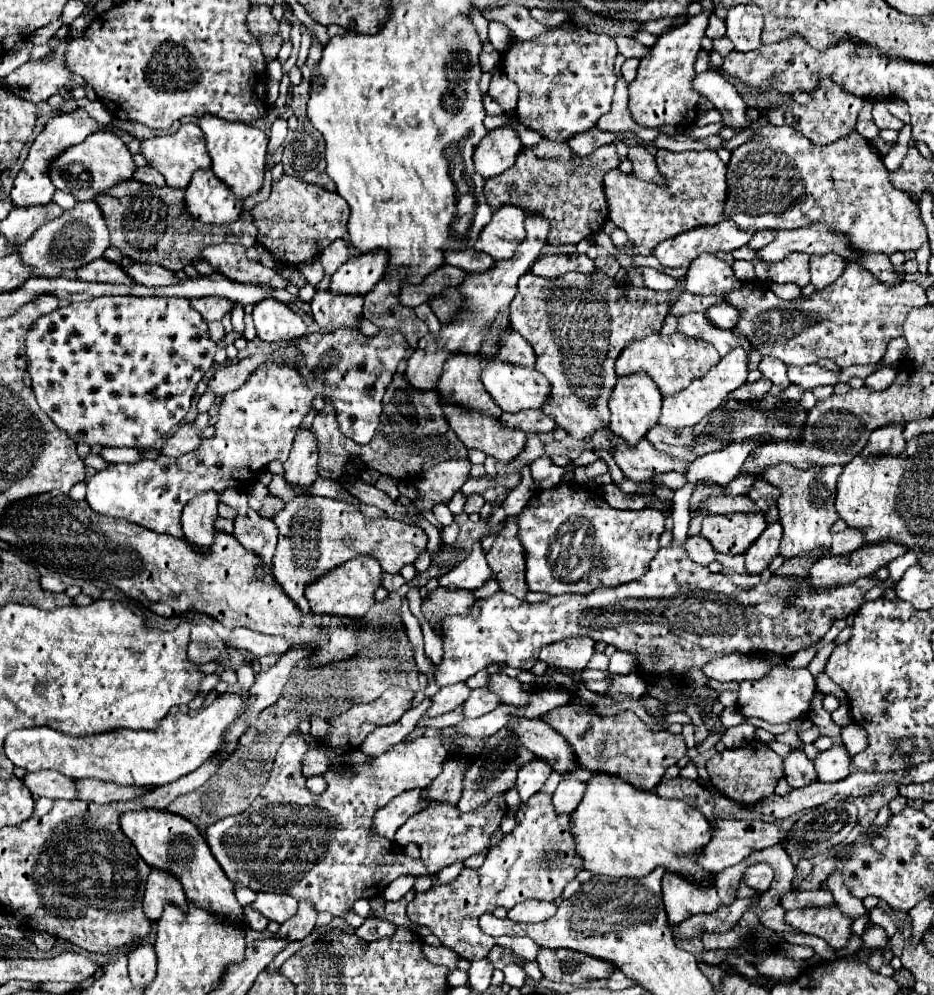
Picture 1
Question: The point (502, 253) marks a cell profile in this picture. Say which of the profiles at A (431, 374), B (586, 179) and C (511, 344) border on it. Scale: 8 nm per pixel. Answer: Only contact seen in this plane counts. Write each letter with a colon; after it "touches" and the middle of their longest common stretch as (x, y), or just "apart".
A: touches (519, 243)
B: touches (512, 205)
C: apart

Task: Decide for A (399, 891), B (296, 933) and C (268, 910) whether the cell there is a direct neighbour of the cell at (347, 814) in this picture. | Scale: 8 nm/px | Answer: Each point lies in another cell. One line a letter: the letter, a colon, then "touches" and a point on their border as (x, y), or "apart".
A: touches (397, 878)
B: touches (311, 904)
C: touches (279, 894)

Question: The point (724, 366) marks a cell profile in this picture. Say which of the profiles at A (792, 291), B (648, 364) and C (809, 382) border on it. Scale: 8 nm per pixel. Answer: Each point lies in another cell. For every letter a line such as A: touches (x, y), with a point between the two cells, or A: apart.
A: apart
B: touches (693, 381)
C: apart

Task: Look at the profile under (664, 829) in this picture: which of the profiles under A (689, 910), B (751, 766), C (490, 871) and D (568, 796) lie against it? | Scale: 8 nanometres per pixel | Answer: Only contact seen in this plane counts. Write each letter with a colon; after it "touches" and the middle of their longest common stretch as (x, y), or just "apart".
A: touches (689, 881)
B: apart
C: touches (575, 842)
D: touches (582, 799)

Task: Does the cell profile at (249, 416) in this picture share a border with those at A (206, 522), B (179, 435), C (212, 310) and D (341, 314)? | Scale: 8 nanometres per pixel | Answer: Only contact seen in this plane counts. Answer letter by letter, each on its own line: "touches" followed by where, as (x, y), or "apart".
A: touches (189, 502)
B: touches (183, 453)
C: apart
D: touches (337, 329)

